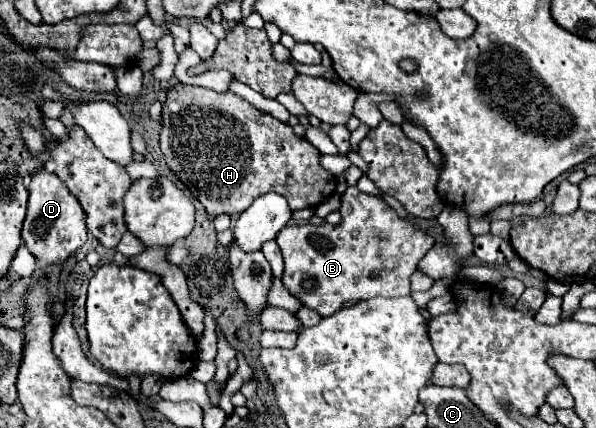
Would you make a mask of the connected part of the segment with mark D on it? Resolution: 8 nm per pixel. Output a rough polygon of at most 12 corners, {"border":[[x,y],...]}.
{"border":[[55,173],[29,183],[23,239],[45,265],[87,241],[85,211]]}

